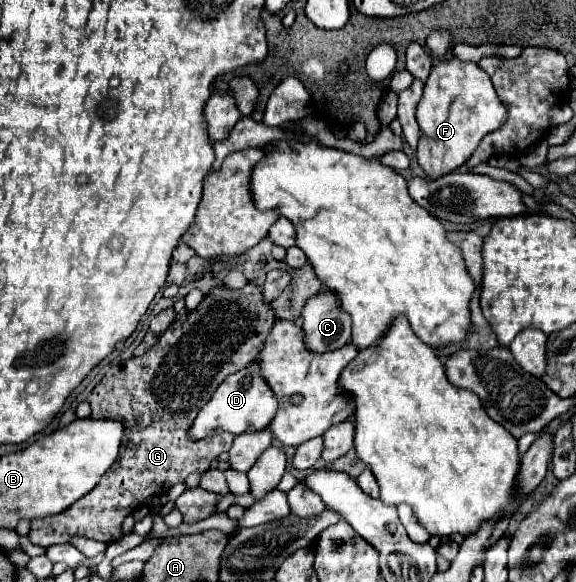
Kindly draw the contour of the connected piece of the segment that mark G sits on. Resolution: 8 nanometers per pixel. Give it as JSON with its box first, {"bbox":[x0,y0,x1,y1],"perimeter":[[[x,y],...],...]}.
{"bbox":[28,283,276,547],"perimeter":[[[248,283],[242,289],[232,291],[218,285],[212,289],[210,295],[202,299],[202,303],[192,313],[180,315],[180,319],[176,317],[176,321],[158,339],[158,343],[152,349],[148,349],[142,357],[130,357],[126,361],[116,363],[104,375],[104,379],[94,387],[90,395],[90,407],[92,407],[90,417],[120,421],[124,425],[124,437],[122,437],[124,449],[120,449],[120,455],[114,461],[114,465],[108,469],[106,475],[102,475],[98,487],[94,487],[94,491],[86,495],[86,499],[78,499],[78,503],[72,503],[66,511],[58,515],[50,515],[50,519],[34,519],[34,523],[30,523],[28,539],[34,545],[44,545],[44,547],[56,543],[68,543],[74,535],[82,535],[104,543],[120,541],[124,517],[130,515],[134,509],[138,509],[140,503],[148,503],[152,497],[166,495],[170,487],[182,483],[192,473],[204,473],[210,467],[212,459],[216,459],[222,451],[228,451],[232,447],[234,435],[222,433],[212,439],[190,441],[186,435],[188,427],[192,425],[200,407],[212,397],[216,387],[224,381],[224,377],[240,371],[258,355],[274,321],[276,321],[274,311],[268,303],[262,301],[260,287]]]}

